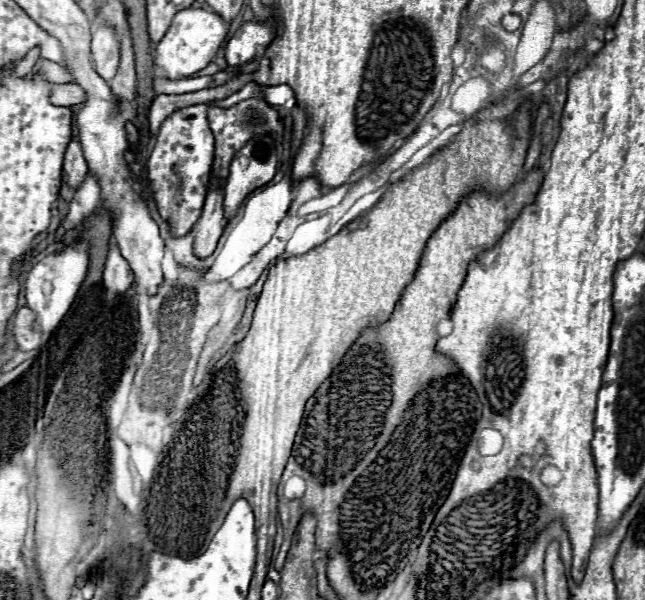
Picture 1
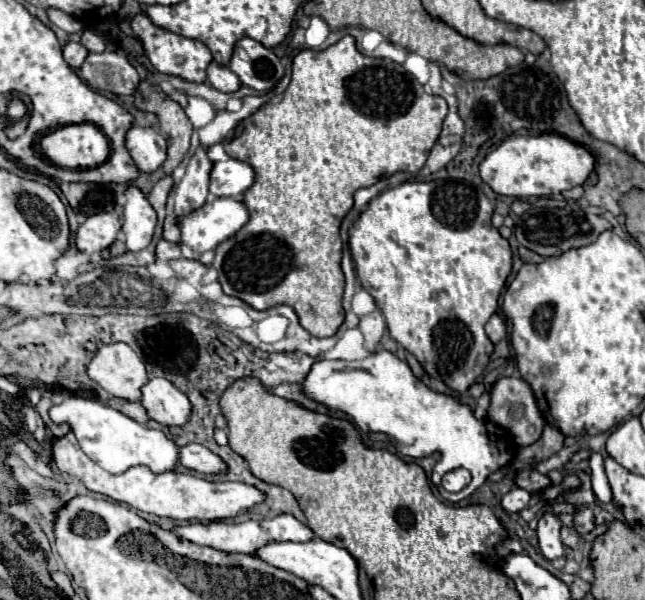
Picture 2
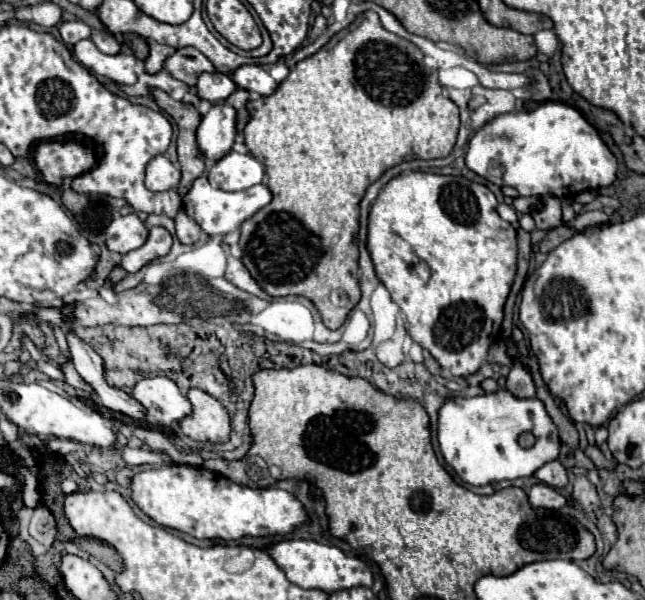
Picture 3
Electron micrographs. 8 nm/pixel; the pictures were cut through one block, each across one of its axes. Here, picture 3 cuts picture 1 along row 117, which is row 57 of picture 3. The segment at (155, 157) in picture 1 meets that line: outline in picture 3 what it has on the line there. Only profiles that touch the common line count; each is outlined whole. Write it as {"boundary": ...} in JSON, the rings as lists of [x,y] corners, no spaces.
{"boundary":[[[188,46],[182,50],[176,50],[168,60],[166,60],[166,70],[174,76],[180,78],[188,86],[196,86],[198,76],[204,72],[214,72],[214,64],[196,48]]]}

